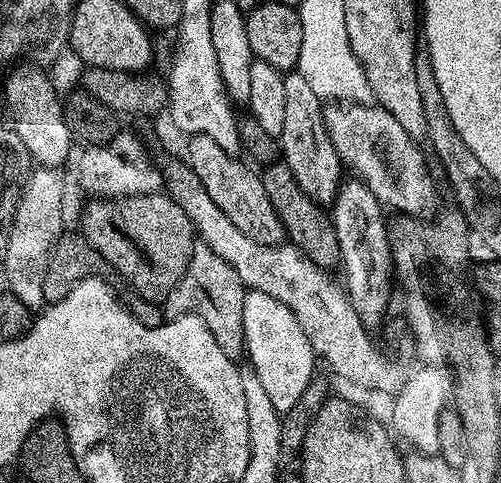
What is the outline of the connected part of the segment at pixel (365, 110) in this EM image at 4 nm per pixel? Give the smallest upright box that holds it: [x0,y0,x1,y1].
[323,102,436,216]

